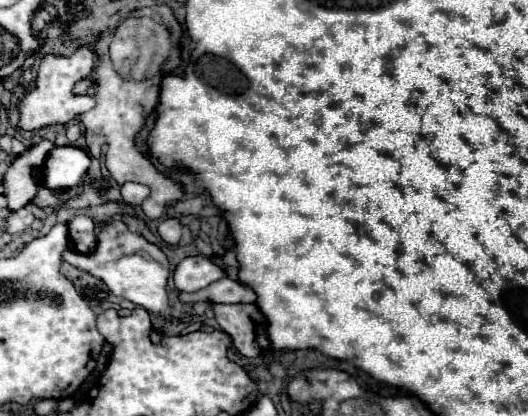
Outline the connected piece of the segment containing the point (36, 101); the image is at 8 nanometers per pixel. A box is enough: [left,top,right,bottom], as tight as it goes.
[18,46,96,130]

